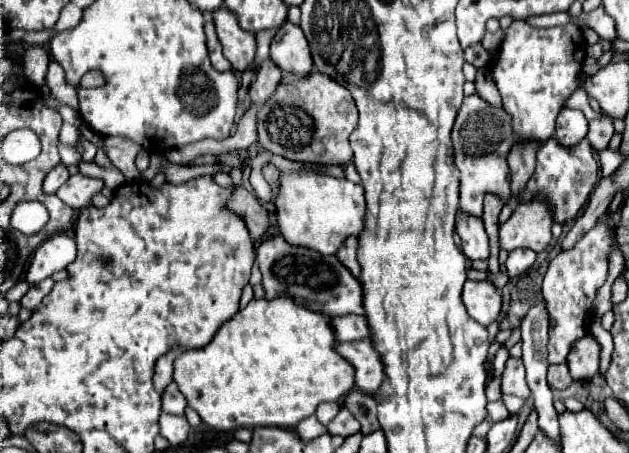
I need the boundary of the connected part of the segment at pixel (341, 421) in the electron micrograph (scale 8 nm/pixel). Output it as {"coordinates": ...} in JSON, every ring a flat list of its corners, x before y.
{"coordinates":[[340,409,338,415,328,423,328,433,332,433,332,435,350,437,358,431,360,431,358,421,354,421,354,417,350,417,350,413,346,413,346,409]]}

